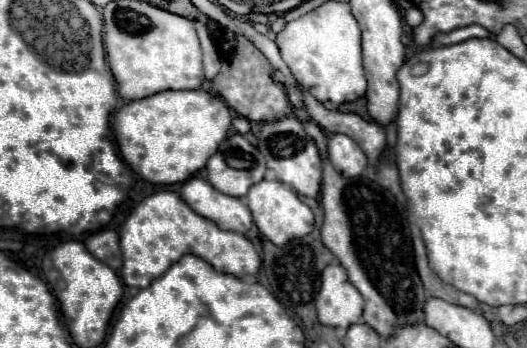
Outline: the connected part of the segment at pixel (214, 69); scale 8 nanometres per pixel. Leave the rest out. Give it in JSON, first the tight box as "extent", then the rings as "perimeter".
{"extent":[196,21,220,79],"perimeter":[[[196,21],[196,31],[198,31],[198,37],[200,37],[200,43],[202,43],[202,53],[204,53],[204,75],[206,79],[214,79],[220,71],[220,55],[218,55],[218,47],[212,39],[212,35],[208,33],[206,25],[198,23]]]}

